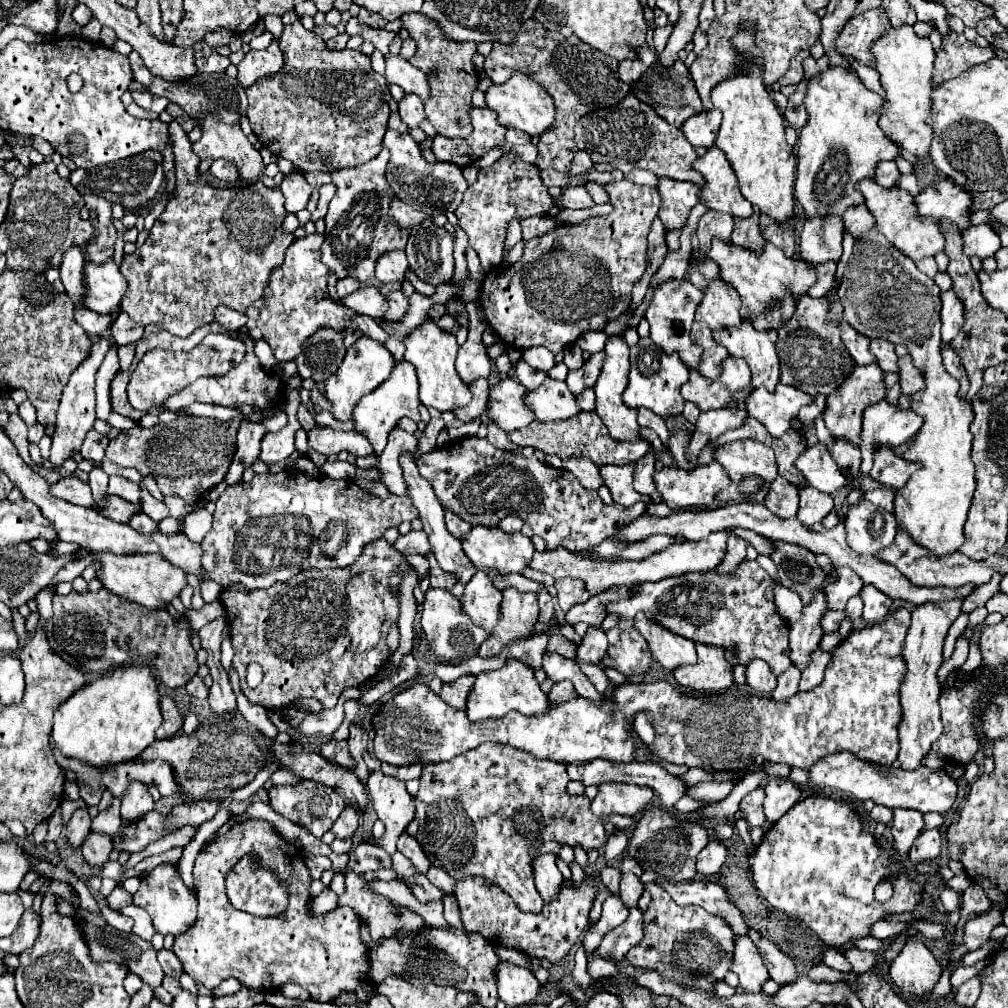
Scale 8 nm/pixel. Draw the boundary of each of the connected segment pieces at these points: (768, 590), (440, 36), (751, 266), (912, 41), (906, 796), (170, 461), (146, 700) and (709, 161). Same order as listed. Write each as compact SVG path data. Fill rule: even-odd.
M744 560L732 574L716 574L714 570L700 572L700 584L694 584L690 580L692 574L676 576L676 578L664 578L658 582L646 582L640 584L640 592L634 598L624 598L608 606L608 612L618 612L624 618L634 618L638 612L644 612L648 618L658 622L660 626L668 628L670 632L684 636L694 642L712 644L724 648L724 658L728 658L730 664L748 664L754 658L760 658L768 662L772 674L782 674L792 662L790 662L790 646L788 646L788 630L790 626L784 624L780 614L776 612L776 604L772 598L772 578L758 566L758 562Z
M406 14L400 20L402 20L402 28L406 28L410 32L410 38L414 38L418 44L418 50L410 58L410 64L426 74L436 72L436 76L432 76L428 84L430 86L428 102L424 102L426 118L430 120L430 124L436 128L438 134L450 138L452 136L466 138L472 133L469 116L472 108L470 96L478 84L478 74L472 62L472 56L477 52L477 44L471 41L460 43L448 40L440 30L440 26L436 26L436 22L432 22L430 18L424 18L424 14Z
M720 238L712 240L712 248L708 250L708 258L714 260L720 266L720 276L724 282L730 282L734 290L738 292L742 306L740 306L740 316L754 320L760 312L766 312L774 302L782 300L786 294L790 294L794 300L804 296L808 288L816 282L816 272L814 268L796 258L786 258L784 252L770 242L764 246L762 254L756 256L752 250L744 250L740 246L732 246Z
M900 26L900 28L888 30L888 34L882 34L872 44L872 54L874 54L874 68L880 74L880 84L886 92L886 98L884 98L884 104L880 110L880 122L878 122L880 128L888 134L888 138L898 142L902 148L906 148L914 156L926 156L928 146L932 142L932 128L926 124L926 116L930 114L930 104L932 104L932 100L930 100L930 94L932 94L930 76L932 76L932 68L934 68L932 42L928 38L916 36L912 26Z
M840 752L826 756L824 760L816 762L810 768L810 780L818 786L838 788L844 792L850 792L858 800L874 800L876 804L888 806L888 808L914 808L922 814L926 812L948 812L956 800L958 786L956 782L942 770L932 770L926 766L920 766L912 772L894 768L894 766L878 766L872 762L864 762L856 758L850 752Z
M234 418L228 422L206 420L192 430L174 430L164 426L154 428L132 428L122 430L114 440L108 442L106 458L116 462L118 466L132 466L142 476L152 476L160 486L162 494L180 496L188 504L198 502L206 496L210 488L224 480L228 466L232 462L232 454L236 452L236 434L242 418Z
M124 666L120 670L114 670L102 678L98 678L92 684L82 686L76 690L64 704L60 704L54 712L54 730L52 740L62 754L70 758L84 760L92 766L104 766L104 764L120 764L128 762L140 756L142 750L146 750L156 740L156 730L162 722L160 714L160 694L158 684L148 666Z
M718 146L708 148L708 152L700 156L692 168L704 176L704 186L700 188L702 204L738 218L752 216L752 204L740 194L734 170Z

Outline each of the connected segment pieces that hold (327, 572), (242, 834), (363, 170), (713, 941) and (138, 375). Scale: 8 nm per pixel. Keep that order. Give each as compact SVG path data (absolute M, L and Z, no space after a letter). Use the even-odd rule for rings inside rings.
M380 538L367 544L358 560L346 568L306 568L290 580L270 586L268 590L248 590L240 584L224 588L220 602L224 604L228 616L226 620L234 648L234 668L240 674L240 688L244 696L252 704L260 704L266 710L284 710L300 698L316 698L322 708L334 708L344 688L364 686L372 680L388 658L384 634L386 620L394 624L398 616L398 600L394 600L388 592L388 576L394 570L402 579L414 568L402 560L394 546ZM394 560L399 560L399 568L394 568ZM352 572L374 572L374 582L378 586L376 594L368 598L368 602L358 602L358 606L366 606L374 612L370 632L376 634L378 642L372 644L374 648L370 648L370 652L360 650L358 634L348 634L348 626L354 626L352 622L348 624L354 608L348 606L344 612L344 580L348 580ZM380 594L384 594L384 604ZM248 662L258 662L264 668L264 680L254 690L246 686Z
M256 818L256 820L246 820L242 824L236 824L230 828L226 836L204 846L194 864L194 890L198 896L198 920L194 922L190 930L176 936L174 946L172 946L172 952L182 962L184 974L204 984L206 988L216 988L226 978L236 978L240 980L242 986L250 990L270 990L286 982L292 982L306 988L310 992L310 998L318 1002L330 1002L330 998L334 998L342 990L356 990L364 982L366 972L368 972L368 948L360 940L360 918L348 906L340 906L322 916L316 916L310 910L310 896L308 896L310 882L312 878L304 864L302 852L290 842L286 842L280 834L276 834L276 830L264 820ZM244 856L252 856L254 862L258 860L260 866L272 870L282 883L289 886L291 895L289 906L282 916L260 918L260 916L244 914L230 906L230 900L226 896L226 886L224 886L226 870L232 870L234 864Z
M382 148L382 152L370 162L330 174L332 184L336 186L336 196L332 198L328 214L324 218L326 240L322 246L322 262L338 278L354 276L360 282L368 282L374 278L376 258L380 258L380 254L406 246L410 230L400 230L400 226L396 226L396 222L388 218L390 202L394 198L394 192L384 176L388 158L388 148Z
M646 884L646 890L652 894L652 900L644 912L644 938L628 952L630 964L658 970L674 982L712 992L716 980L724 978L732 966L734 934L728 922L704 912L700 906L678 906L656 884Z
M208 334L194 350L190 352L168 352L162 348L154 348L144 354L138 362L136 370L128 382L128 400L136 410L152 410L160 408L160 404L182 390L184 386L192 384L202 376L220 376L234 368L244 358L244 342L230 334Z

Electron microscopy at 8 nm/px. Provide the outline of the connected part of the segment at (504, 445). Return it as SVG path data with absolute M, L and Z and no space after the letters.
M490 424L490 426L488 426L488 436L486 436L486 440L488 440L492 446L500 448L500 450L522 450L522 448L514 446L514 444L508 440L508 434L506 434L504 430L500 430L496 424Z

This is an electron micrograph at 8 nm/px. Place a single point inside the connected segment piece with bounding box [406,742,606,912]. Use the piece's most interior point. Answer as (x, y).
(488, 812)

